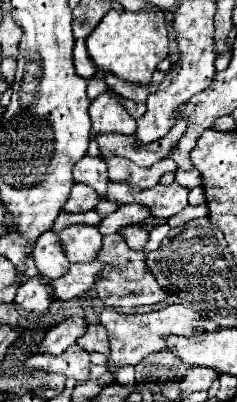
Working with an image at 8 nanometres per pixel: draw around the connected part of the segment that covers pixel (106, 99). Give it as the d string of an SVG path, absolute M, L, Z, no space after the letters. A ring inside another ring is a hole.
M103 92L89 106L93 134L125 134L131 136L135 132L135 120L127 114L127 110L115 100L111 92Z

